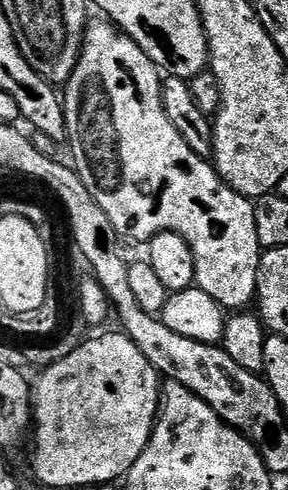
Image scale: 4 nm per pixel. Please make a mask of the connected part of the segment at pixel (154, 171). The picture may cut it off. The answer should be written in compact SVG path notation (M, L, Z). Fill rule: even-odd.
M88 21L87 31L83 34L83 48L79 51L79 59L69 76L69 80L62 87L61 97L63 99L63 115L66 120L67 136L66 141L71 142L71 154L75 157L73 169L78 174L79 179L85 184L85 188L91 194L101 212L111 221L111 229L115 234L119 233L123 238L132 238L135 242L150 243L151 239L164 230L173 232L181 236L189 244L193 252L193 264L195 265L195 286L200 290L209 292L217 304L221 304L224 311L243 312L247 306L256 301L259 292L259 260L261 257L261 243L257 232L257 220L255 219L255 202L245 195L237 193L228 182L224 182L222 176L215 171L214 165L208 159L197 156L185 140L181 140L181 132L173 128L173 120L165 116L165 104L163 103L163 83L161 81L161 71L159 67L149 60L149 56L134 42L128 34L124 34L118 26L110 21L103 22Z

